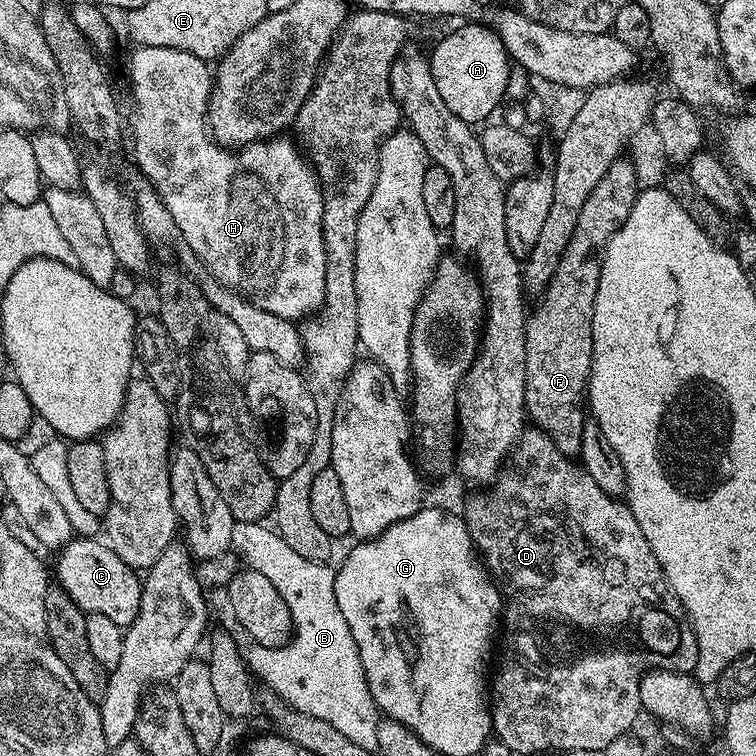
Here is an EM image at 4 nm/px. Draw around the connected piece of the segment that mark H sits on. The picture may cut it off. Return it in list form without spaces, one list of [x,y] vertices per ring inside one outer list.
[[[136,46],[131,50],[128,84],[132,87],[136,164],[145,176],[143,179],[160,195],[166,210],[173,216],[179,237],[212,271],[209,273],[213,279],[278,318],[300,322],[323,309],[326,286],[324,195],[309,157],[296,149],[295,139],[287,140],[284,134],[235,150],[217,144],[206,119],[214,83],[209,61],[186,50],[162,46]]]

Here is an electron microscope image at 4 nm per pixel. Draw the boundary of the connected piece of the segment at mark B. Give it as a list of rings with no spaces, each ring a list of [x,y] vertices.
[[[238,530],[232,536],[231,551],[241,552],[251,571],[266,574],[266,578],[274,582],[274,590],[282,594],[292,615],[294,631],[288,643],[281,648],[252,644],[250,650],[247,649],[246,659],[255,679],[259,683],[261,680],[294,710],[330,722],[330,726],[346,734],[350,742],[375,753],[382,716],[368,689],[354,634],[350,634],[350,626],[346,626],[346,618],[342,618],[342,610],[338,610],[338,598],[334,598],[336,568],[328,562],[302,558],[276,530]]]

